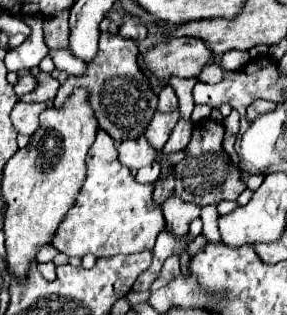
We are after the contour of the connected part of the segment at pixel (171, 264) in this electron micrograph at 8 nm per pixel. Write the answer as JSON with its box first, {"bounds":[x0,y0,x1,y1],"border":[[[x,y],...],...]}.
{"bounds":[151,257,179,293],"border":[[[169,257],[165,263],[163,263],[163,269],[161,269],[161,275],[153,281],[151,285],[151,293],[155,293],[157,289],[165,287],[171,279],[175,279],[179,275],[179,257]]]}

